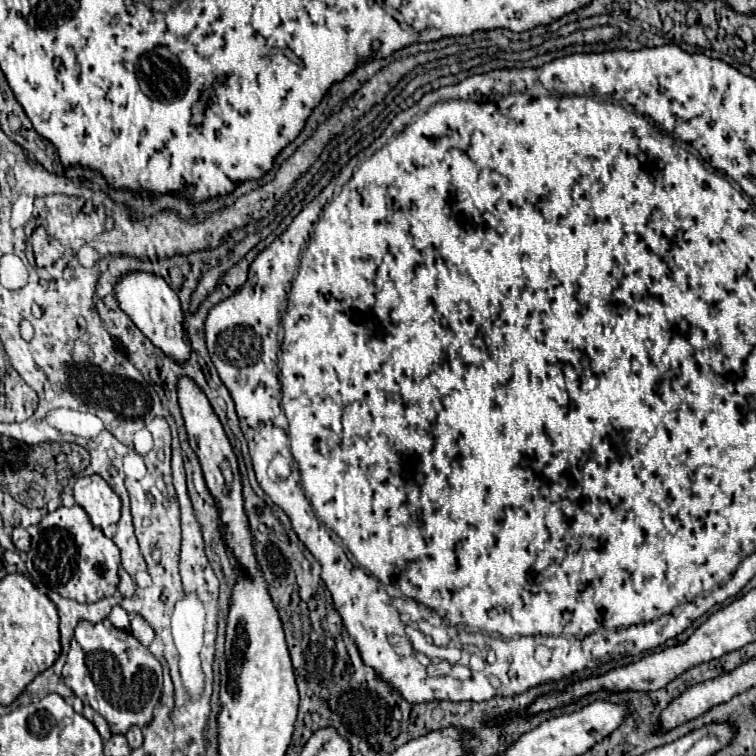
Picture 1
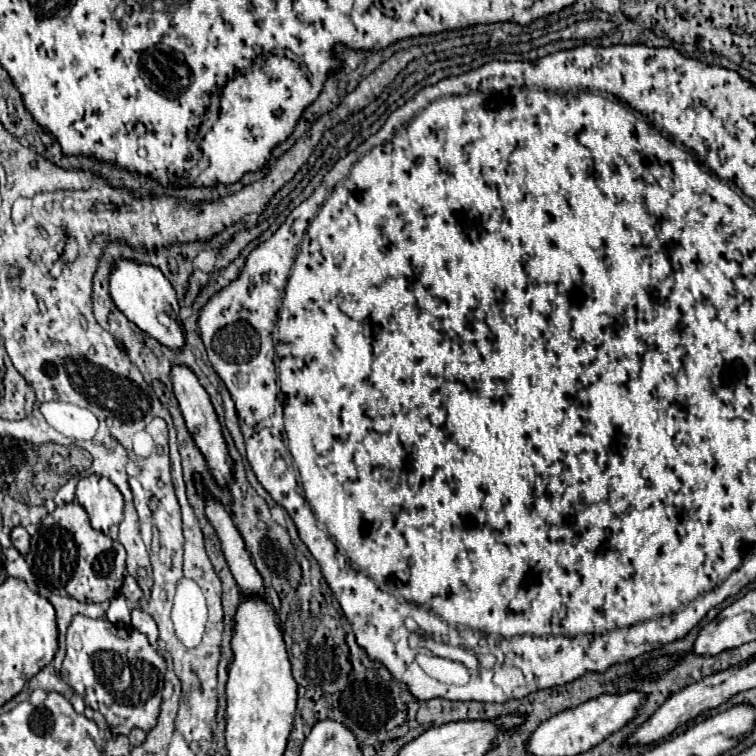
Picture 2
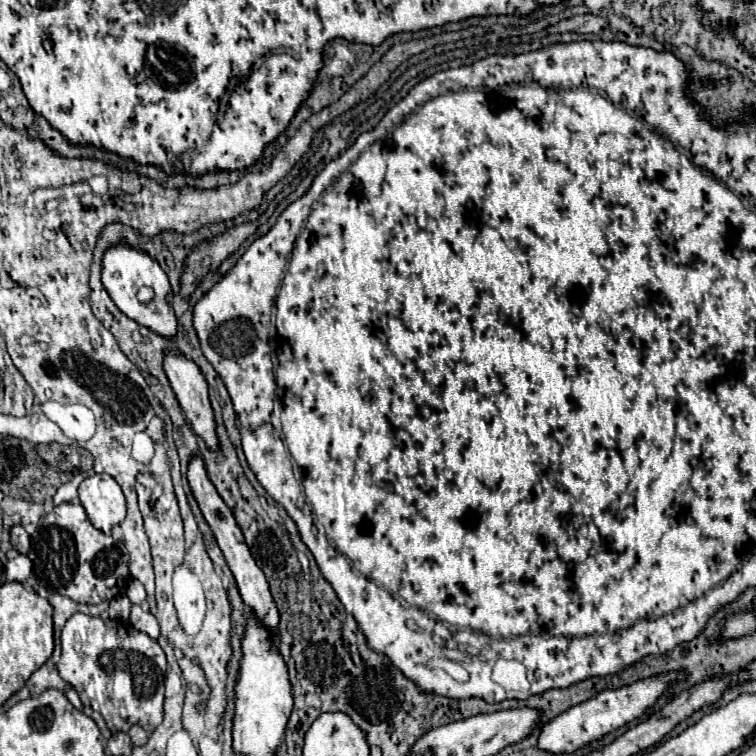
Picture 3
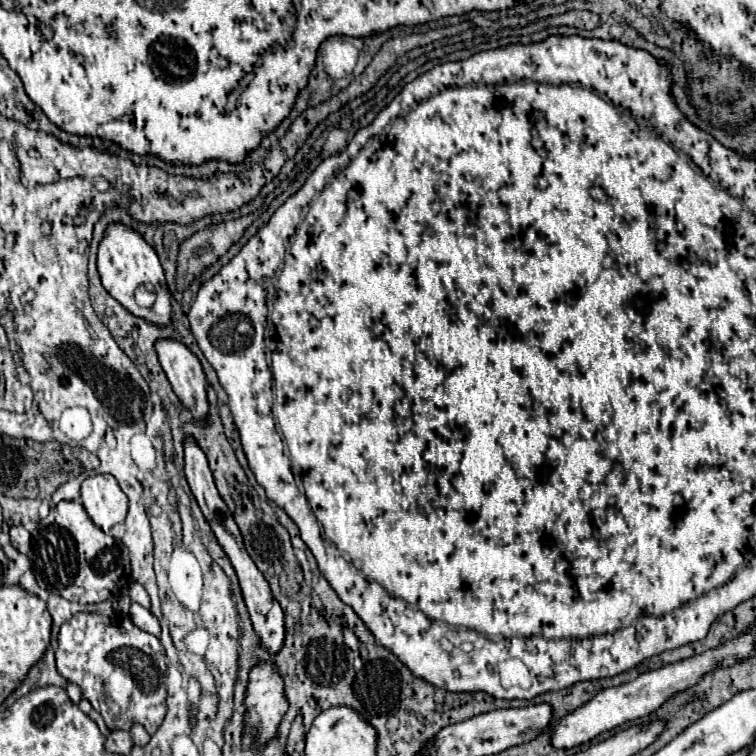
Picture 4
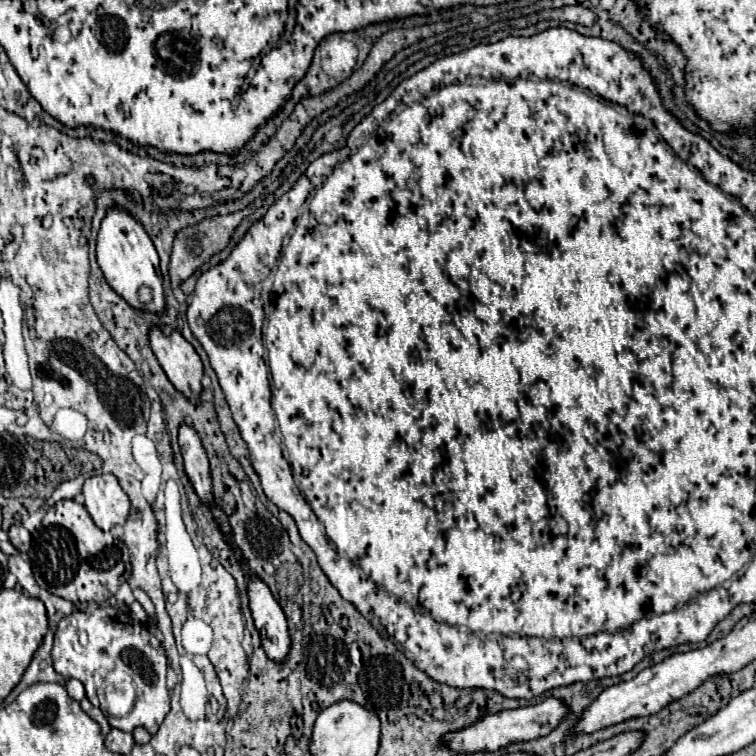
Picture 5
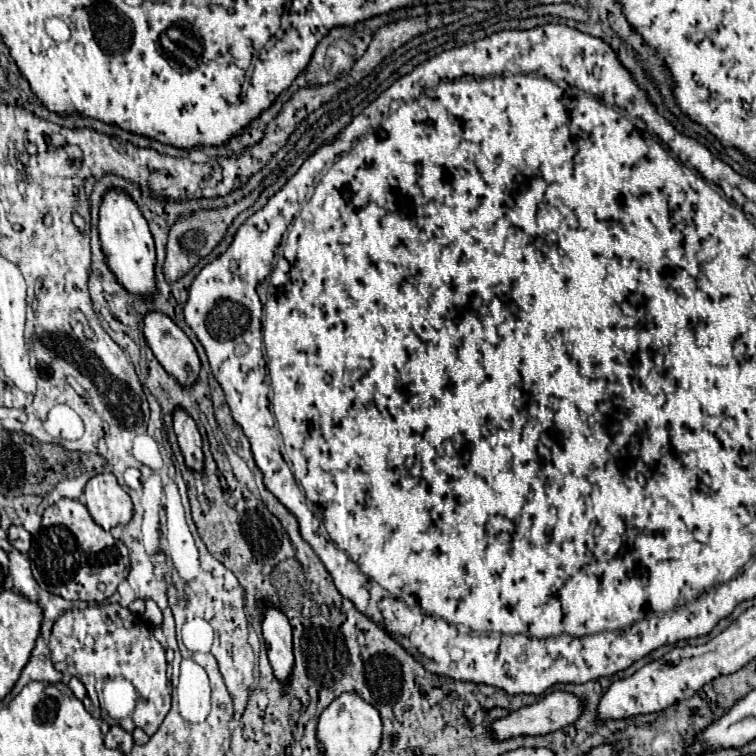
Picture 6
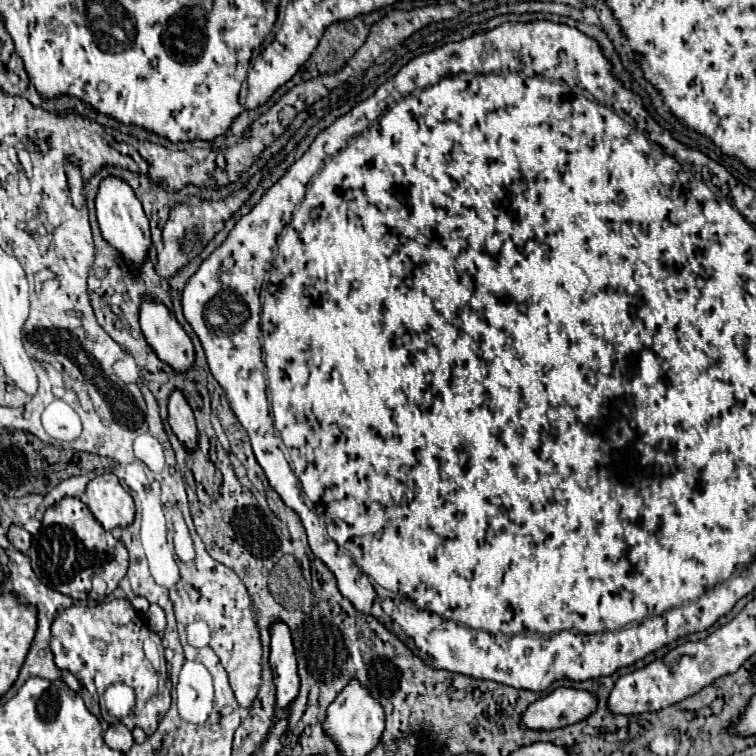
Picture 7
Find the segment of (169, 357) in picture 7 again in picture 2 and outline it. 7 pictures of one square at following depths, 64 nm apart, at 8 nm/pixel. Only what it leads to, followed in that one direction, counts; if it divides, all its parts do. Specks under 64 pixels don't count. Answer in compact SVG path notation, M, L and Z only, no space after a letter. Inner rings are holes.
M174 364L172 370L170 370L170 380L174 384L174 394L178 398L178 404L180 404L180 410L184 414L184 420L186 420L186 426L196 442L196 446L200 448L200 452L204 452L206 460L208 460L208 466L212 468L212 476L216 476L216 482L220 486L226 486L230 476L232 476L232 458L228 456L228 448L224 444L224 438L222 438L222 430L220 430L220 422L216 418L216 412L212 408L212 402L210 402L210 396L208 392L204 390L204 386L200 384L198 376L184 364Z

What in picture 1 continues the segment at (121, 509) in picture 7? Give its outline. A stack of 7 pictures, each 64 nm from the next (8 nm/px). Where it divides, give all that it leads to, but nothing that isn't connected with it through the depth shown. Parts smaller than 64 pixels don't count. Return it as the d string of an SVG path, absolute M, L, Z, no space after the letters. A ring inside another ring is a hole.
M98 474L78 478L74 484L74 498L86 510L96 528L106 528L120 520L120 498L106 480Z

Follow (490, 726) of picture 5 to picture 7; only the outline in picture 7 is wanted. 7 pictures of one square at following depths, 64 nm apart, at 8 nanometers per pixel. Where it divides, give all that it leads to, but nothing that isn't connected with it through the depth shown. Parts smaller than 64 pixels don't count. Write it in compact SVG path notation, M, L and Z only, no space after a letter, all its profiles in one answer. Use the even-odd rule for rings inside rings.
M556 688L548 696L528 706L522 716L522 724L536 730L564 728L568 724L586 720L592 712L596 712L596 706L598 700L592 692L576 688Z

